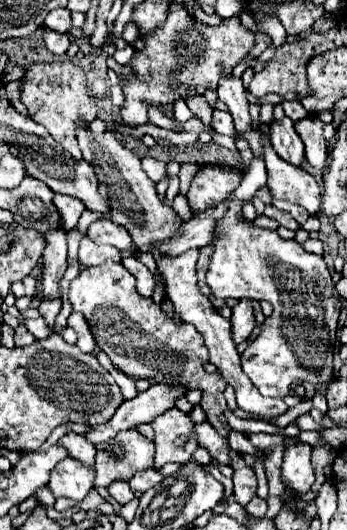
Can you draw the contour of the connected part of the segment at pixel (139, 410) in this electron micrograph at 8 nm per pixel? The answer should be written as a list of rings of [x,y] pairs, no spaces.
[[[151,385],[147,391],[139,393],[135,399],[125,401],[115,411],[115,415],[109,423],[93,427],[87,433],[87,439],[97,445],[97,443],[105,443],[105,441],[113,439],[119,431],[131,429],[139,423],[151,423],[151,419],[155,419],[157,415],[171,409],[175,399],[181,395],[185,395],[185,391],[181,391],[181,387]]]

